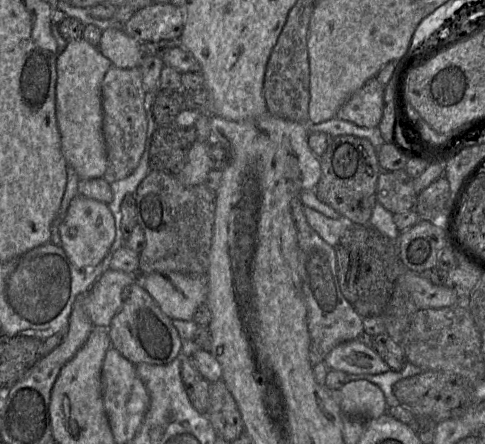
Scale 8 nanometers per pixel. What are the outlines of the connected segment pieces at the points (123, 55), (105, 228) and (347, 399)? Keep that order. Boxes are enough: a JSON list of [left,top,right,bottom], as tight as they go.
[[98,28,143,68],[59,194,116,268],[340,380,387,420]]

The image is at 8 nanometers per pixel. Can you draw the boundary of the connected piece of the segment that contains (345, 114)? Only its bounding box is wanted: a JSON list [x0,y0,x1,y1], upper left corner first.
[335,77,384,127]

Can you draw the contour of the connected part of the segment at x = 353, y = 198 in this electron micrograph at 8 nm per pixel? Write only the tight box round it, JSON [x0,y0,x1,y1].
[314,135,382,224]

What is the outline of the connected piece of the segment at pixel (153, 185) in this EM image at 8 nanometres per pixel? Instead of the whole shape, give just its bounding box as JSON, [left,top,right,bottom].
[135,170,216,276]

